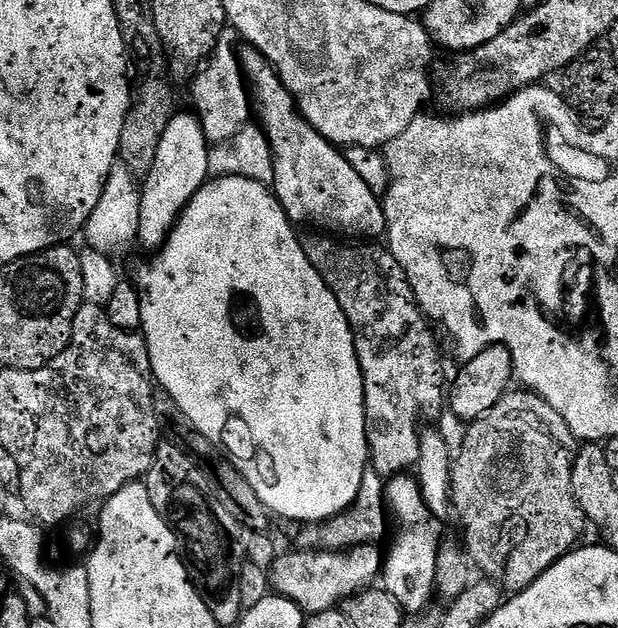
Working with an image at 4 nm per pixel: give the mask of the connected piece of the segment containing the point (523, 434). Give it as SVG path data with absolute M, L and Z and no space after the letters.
M508 391L495 407L489 410L483 417L477 418L467 426L468 434L460 445L460 453L455 454L452 462L452 507L455 516L460 516L460 525L464 528L463 548L470 558L471 564L481 569L483 576L489 581L495 581L504 591L519 591L530 587L540 578L547 569L558 559L562 559L567 553L571 553L576 541L576 517L578 518L578 506L576 496L572 493L572 458L574 456L573 446L568 446L570 434L562 415L550 407L542 398L537 397L531 391Z

